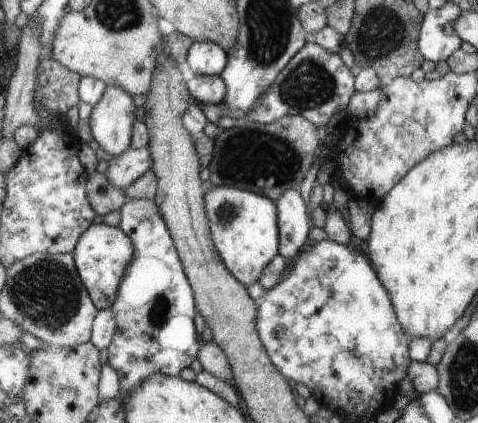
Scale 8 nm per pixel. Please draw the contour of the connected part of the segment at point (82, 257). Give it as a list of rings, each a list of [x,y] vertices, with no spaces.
[[[102,221],[98,224],[92,223],[92,226],[88,226],[88,230],[80,234],[79,241],[76,242],[71,254],[79,278],[95,307],[98,310],[109,309],[115,301],[120,280],[127,266],[131,264],[132,257],[135,256],[135,247],[132,246],[131,239],[120,228],[106,225]]]

